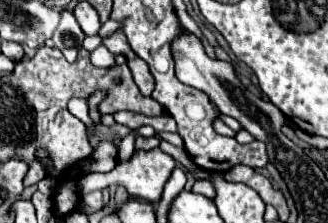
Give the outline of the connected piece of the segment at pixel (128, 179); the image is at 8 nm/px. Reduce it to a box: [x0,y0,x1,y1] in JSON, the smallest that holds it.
[79,147,175,203]

